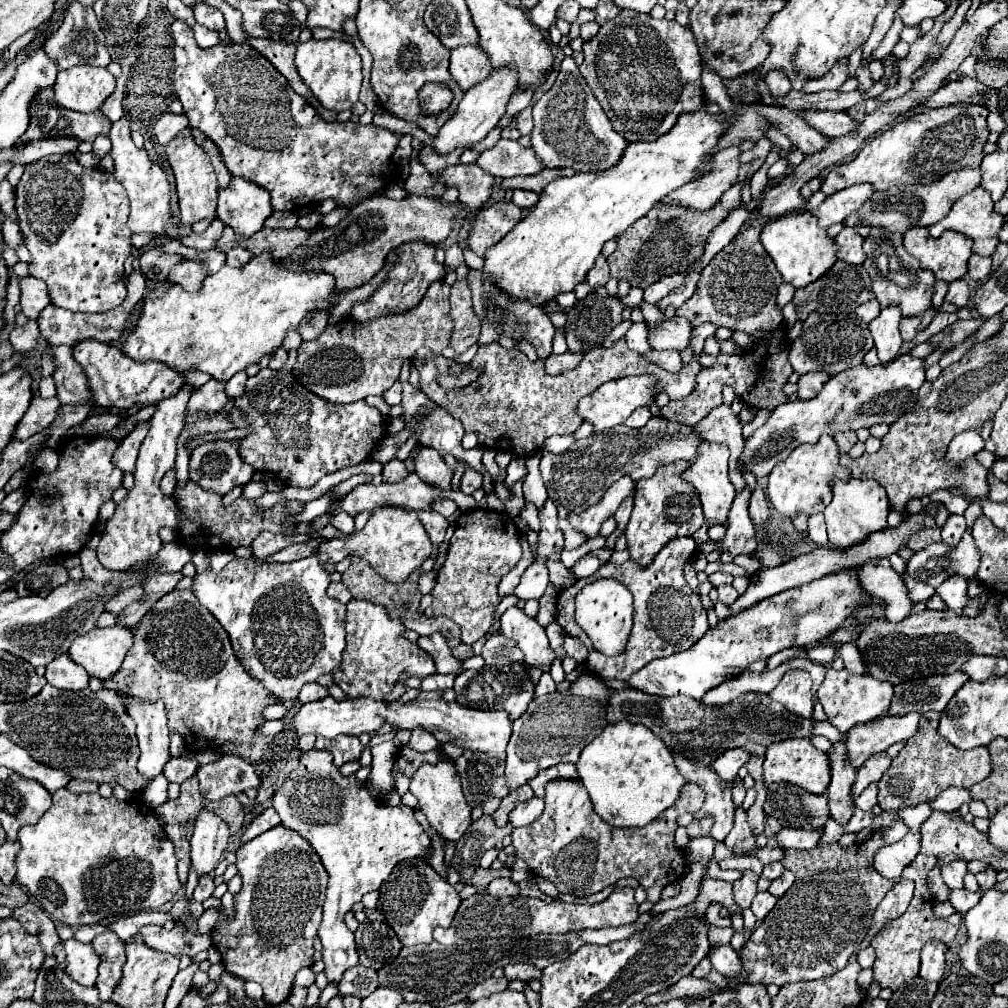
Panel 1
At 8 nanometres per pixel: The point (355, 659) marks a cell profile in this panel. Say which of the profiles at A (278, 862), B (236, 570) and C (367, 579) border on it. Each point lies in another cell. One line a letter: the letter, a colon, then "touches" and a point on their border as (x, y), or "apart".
A: apart
B: touches (345, 640)
C: touches (385, 608)

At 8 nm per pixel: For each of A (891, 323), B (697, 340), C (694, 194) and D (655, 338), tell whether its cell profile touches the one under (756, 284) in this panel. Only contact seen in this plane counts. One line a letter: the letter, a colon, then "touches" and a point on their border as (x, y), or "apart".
A: apart
B: touches (709, 322)
C: apart
D: touches (687, 319)

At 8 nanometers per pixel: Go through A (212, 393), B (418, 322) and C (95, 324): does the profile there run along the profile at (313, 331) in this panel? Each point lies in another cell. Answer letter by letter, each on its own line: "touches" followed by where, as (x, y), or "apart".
A: apart
B: touches (318, 336)
C: apart

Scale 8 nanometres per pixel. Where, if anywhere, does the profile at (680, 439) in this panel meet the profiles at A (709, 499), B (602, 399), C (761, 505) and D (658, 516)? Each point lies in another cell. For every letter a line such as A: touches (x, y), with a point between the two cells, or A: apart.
A: touches (698, 452)
B: touches (609, 428)
C: apart
D: touches (662, 465)

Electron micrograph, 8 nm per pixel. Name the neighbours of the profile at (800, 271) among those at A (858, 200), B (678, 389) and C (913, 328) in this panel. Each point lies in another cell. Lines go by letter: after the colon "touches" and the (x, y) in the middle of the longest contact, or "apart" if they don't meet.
A: touches (817, 220)
B: apart
C: apart

